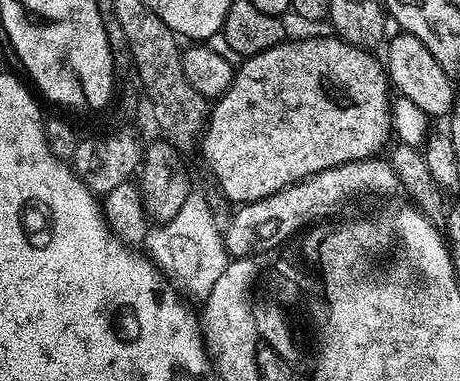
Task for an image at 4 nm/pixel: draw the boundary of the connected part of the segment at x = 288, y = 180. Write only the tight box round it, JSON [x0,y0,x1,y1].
[203,36,391,204]

